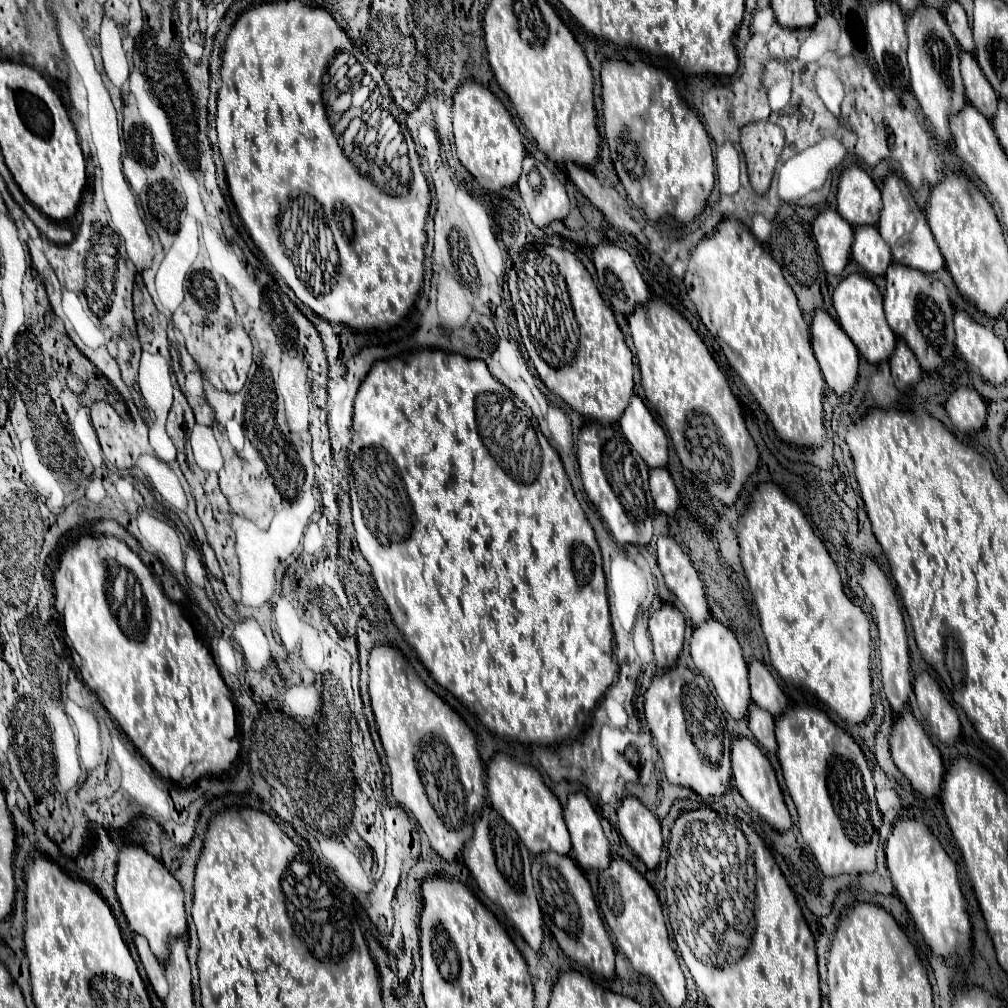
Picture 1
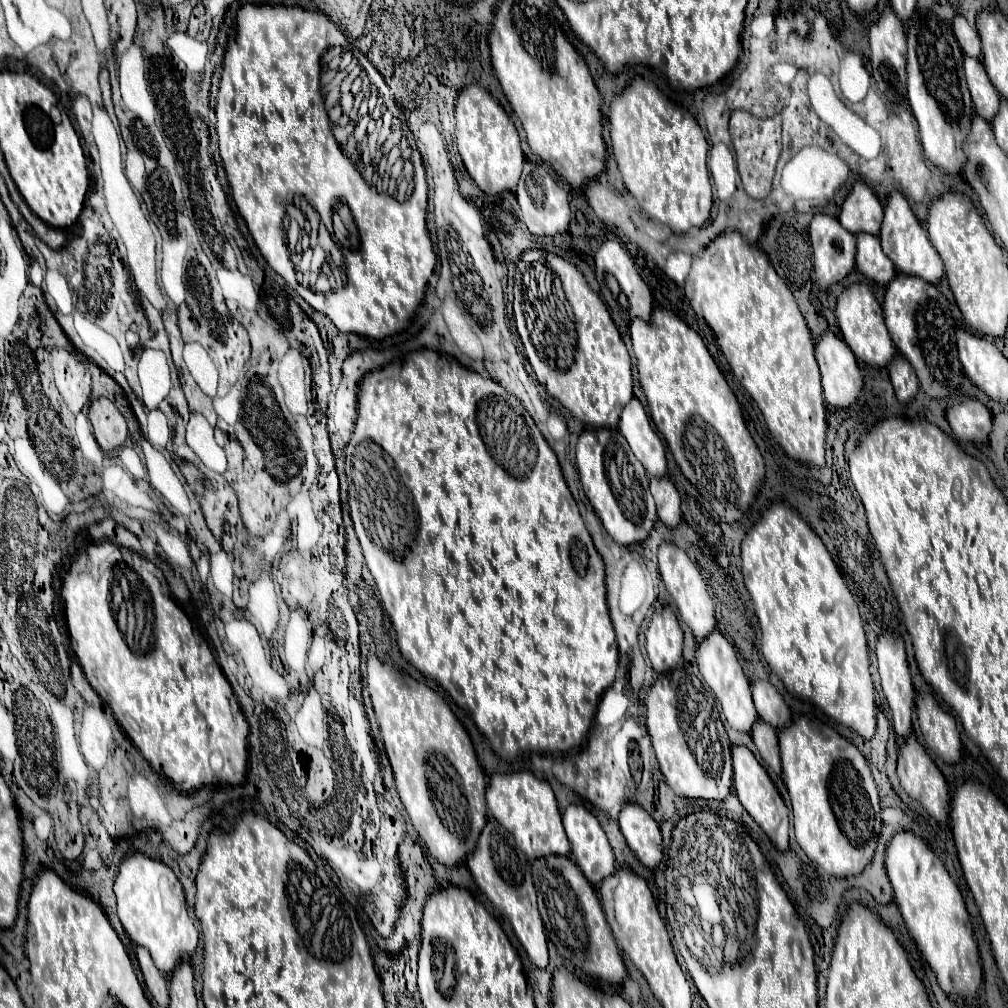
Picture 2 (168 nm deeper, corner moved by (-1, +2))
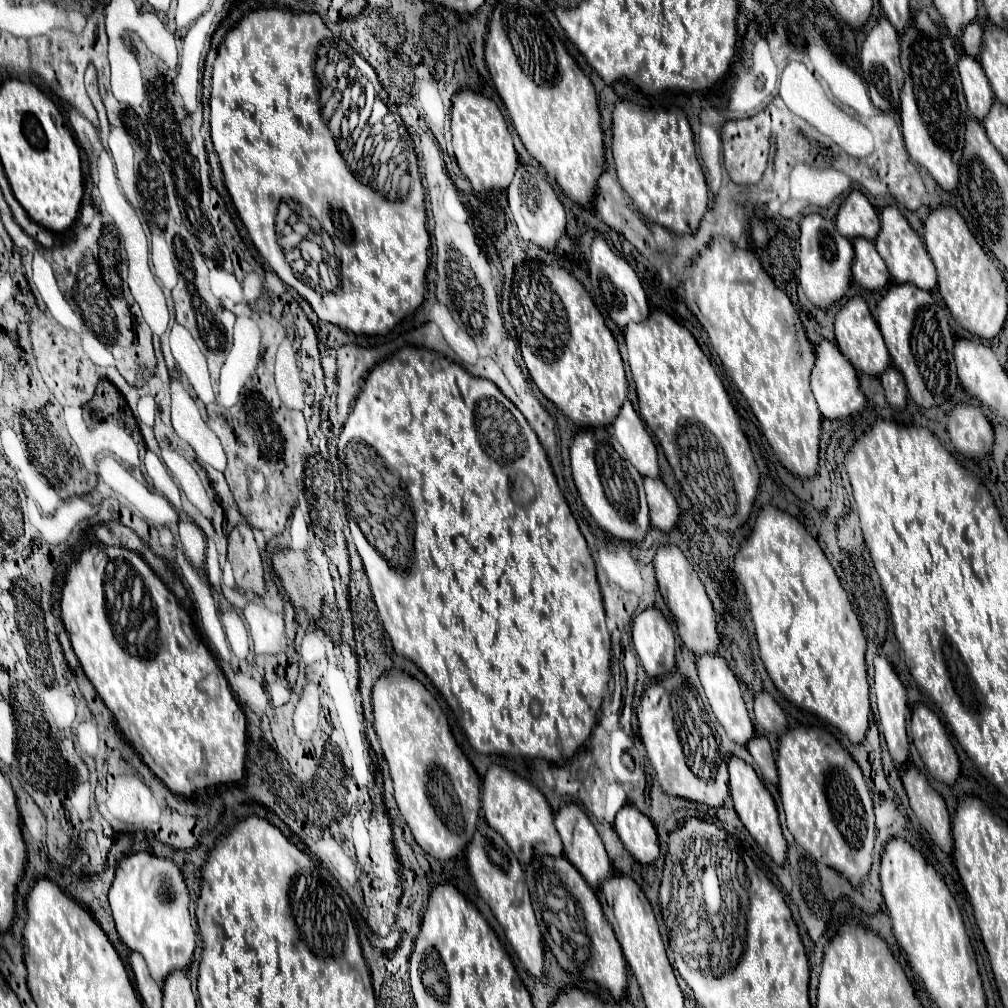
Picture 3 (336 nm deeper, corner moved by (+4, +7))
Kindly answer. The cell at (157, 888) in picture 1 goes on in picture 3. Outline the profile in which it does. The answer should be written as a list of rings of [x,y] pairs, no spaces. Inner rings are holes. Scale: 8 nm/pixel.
[[[151,852],[125,856],[115,872],[109,890],[109,904],[119,938],[129,950],[139,952],[157,984],[163,984],[173,970],[187,970],[197,946],[189,916],[189,890],[179,866],[169,858],[157,858]]]

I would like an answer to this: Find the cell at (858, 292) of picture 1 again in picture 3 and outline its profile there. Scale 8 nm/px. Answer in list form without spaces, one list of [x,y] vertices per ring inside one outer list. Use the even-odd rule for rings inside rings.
[[[861,296],[847,300],[845,306],[837,312],[837,316],[835,316],[835,338],[837,338],[837,346],[839,346],[841,354],[845,354],[845,358],[855,366],[855,370],[859,370],[863,374],[879,376],[891,364],[891,358],[889,358],[887,346],[883,342],[881,330],[877,328],[875,320],[871,318],[871,312],[869,312],[869,308]]]

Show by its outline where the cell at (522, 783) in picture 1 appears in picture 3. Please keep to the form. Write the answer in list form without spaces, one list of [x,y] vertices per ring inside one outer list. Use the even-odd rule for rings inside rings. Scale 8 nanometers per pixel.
[[[491,766],[483,778],[481,804],[487,824],[493,826],[493,830],[497,830],[505,842],[509,842],[509,848],[513,854],[517,854],[517,860],[521,864],[529,864],[535,856],[541,854],[563,854],[561,838],[553,826],[553,812],[545,796],[529,780],[519,778],[515,772],[503,766]]]

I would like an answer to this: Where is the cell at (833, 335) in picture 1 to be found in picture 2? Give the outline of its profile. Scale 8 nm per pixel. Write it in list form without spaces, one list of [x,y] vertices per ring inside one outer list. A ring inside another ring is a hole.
[[[832,331],[822,333],[816,343],[816,361],[822,373],[822,389],[826,403],[830,407],[850,407],[862,391],[862,375],[858,369],[858,361],[854,359],[854,353],[850,351],[850,347],[846,347],[846,341],[834,335]]]

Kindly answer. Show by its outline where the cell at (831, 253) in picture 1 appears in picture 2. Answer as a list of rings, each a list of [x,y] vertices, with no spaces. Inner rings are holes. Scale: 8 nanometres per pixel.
[[[816,213],[810,223],[814,273],[822,289],[830,289],[854,269],[856,237],[836,217]]]

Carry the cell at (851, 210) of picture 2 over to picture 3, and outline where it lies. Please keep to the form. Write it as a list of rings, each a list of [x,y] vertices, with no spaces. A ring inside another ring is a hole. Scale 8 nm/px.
[[[853,190],[841,204],[837,214],[837,230],[841,236],[851,240],[875,240],[879,234],[879,216],[859,190]]]

